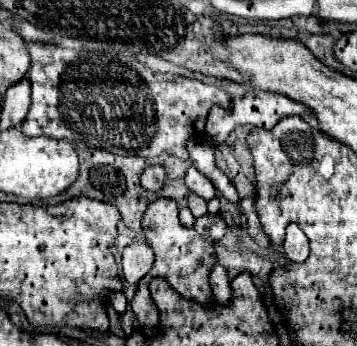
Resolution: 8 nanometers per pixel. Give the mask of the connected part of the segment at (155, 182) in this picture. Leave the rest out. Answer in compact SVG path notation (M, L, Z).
M149 165L141 173L141 185L149 191L159 191L163 187L163 167L161 165Z

